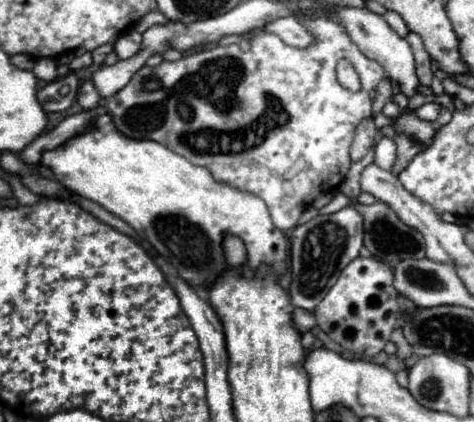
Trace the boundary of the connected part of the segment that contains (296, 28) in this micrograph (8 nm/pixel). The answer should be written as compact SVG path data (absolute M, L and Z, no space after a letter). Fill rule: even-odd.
M283 17L265 27L267 31L279 35L291 47L309 47L315 43L315 37L301 25L297 17Z

